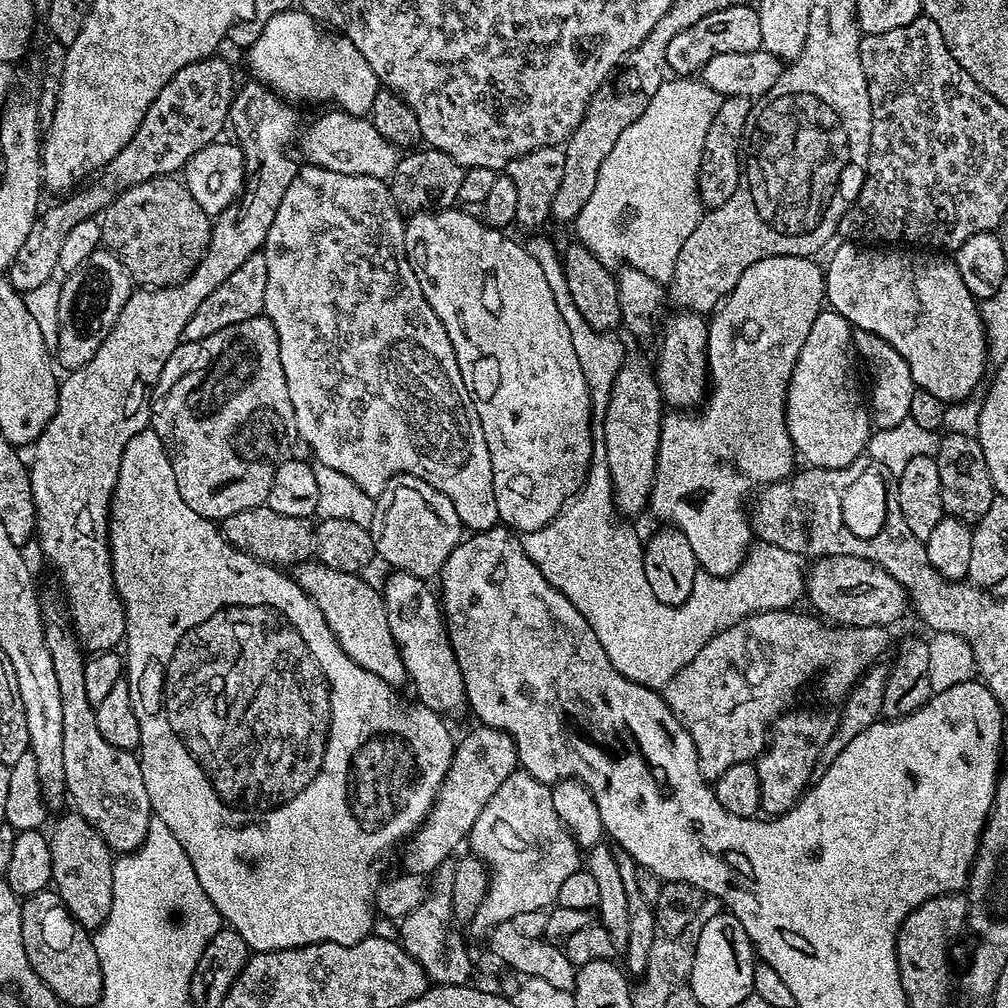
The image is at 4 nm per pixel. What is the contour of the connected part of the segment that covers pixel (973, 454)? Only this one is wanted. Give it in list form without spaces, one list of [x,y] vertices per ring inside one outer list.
[[[949,432],[941,439],[935,458],[942,478],[945,513],[953,520],[963,520],[965,524],[975,526],[990,510],[992,499],[998,494],[992,485],[990,466],[986,466],[986,454],[982,454],[979,439]]]

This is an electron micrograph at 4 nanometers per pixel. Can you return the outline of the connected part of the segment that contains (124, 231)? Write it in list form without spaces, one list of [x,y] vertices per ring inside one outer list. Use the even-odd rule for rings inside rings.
[[[175,175],[156,176],[153,180],[146,180],[123,189],[104,209],[99,221],[103,247],[115,252],[117,258],[126,266],[126,270],[132,274],[133,281],[148,290],[175,288],[177,284],[183,283],[202,263],[212,244],[213,217],[207,216],[202,206],[194,202],[187,184],[181,182]]]

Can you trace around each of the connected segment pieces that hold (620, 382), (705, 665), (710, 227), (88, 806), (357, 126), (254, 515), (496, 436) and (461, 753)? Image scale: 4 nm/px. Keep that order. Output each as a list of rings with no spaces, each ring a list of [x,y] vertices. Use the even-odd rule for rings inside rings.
[[[638,358],[625,359],[612,384],[600,433],[606,446],[606,462],[610,466],[612,501],[621,517],[636,516],[649,507],[652,487],[656,484],[656,459],[665,414],[664,392],[653,367],[651,370],[646,361]]]
[[[800,610],[756,612],[752,616],[742,617],[736,624],[732,624],[728,628],[721,628],[716,635],[710,638],[710,642],[701,644],[698,654],[694,654],[694,658],[691,662],[676,671],[674,678],[670,678],[670,682],[664,685],[662,689],[663,698],[670,706],[672,713],[680,717],[680,720],[684,723],[684,729],[690,734],[690,738],[694,742],[696,753],[698,754],[698,766],[705,780],[714,782],[723,772],[730,770],[730,766],[755,761],[766,747],[766,729],[775,721],[777,716],[781,715],[781,713],[791,705],[788,703],[795,698],[796,691],[798,691],[811,676],[816,676],[819,672],[824,675],[824,692],[826,695],[840,696],[839,698],[847,697],[857,681],[863,677],[860,675],[862,675],[888,648],[888,634],[890,634],[888,628],[846,628],[837,626],[831,622],[825,622],[815,615],[812,615],[813,617],[807,616],[804,612],[796,611]]]
[[[741,203],[741,208],[737,206],[725,206],[719,210],[709,211],[698,222],[698,226],[694,226],[694,234],[690,234],[690,238],[686,238],[681,252],[678,254],[678,262],[674,266],[674,274],[672,275],[672,283],[667,285],[666,292],[680,308],[688,308],[692,314],[712,314],[720,308],[727,300],[728,296],[738,286],[740,279],[746,270],[750,270],[750,266],[754,266],[754,262],[762,262],[762,258],[774,258],[775,256],[806,256],[815,257],[817,253],[812,248],[800,248],[796,246],[798,242],[784,242],[782,246],[778,246],[780,238],[766,238],[766,224],[762,224],[762,220],[750,220],[750,216],[756,216],[754,206],[750,203]]]
[[[45,603],[42,608],[43,615],[46,617],[47,623],[44,625],[44,637],[46,638],[46,646],[50,650],[50,658],[54,662],[54,674],[58,677],[58,694],[62,694],[62,762],[64,766],[64,786],[66,789],[67,799],[73,800],[75,811],[82,814],[82,818],[89,820],[98,830],[98,834],[102,834],[102,838],[116,854],[127,854],[135,852],[140,847],[140,843],[146,838],[148,833],[148,823],[154,819],[154,813],[150,806],[150,794],[146,794],[146,786],[142,782],[142,770],[140,769],[140,761],[135,751],[127,748],[119,748],[118,746],[110,746],[110,742],[106,742],[106,738],[102,738],[102,733],[98,730],[98,722],[96,721],[96,709],[90,702],[90,698],[86,698],[86,678],[84,677],[85,655],[82,653],[79,640],[76,639],[71,627],[67,623],[59,624],[60,612],[54,605]]]
[[[324,110],[320,117],[301,131],[298,136],[298,148],[304,155],[303,163],[314,168],[334,170],[338,174],[365,176],[387,181],[398,166],[402,155],[378,130],[374,130],[371,119],[363,116],[351,116],[343,110]]]
[[[267,506],[230,514],[222,522],[222,535],[229,544],[273,566],[295,566],[311,561],[316,550],[316,529],[311,519],[290,518],[290,514],[278,514]]]
[[[433,210],[415,213],[407,221],[404,230],[404,243],[408,245],[408,258],[412,261],[412,269],[422,286],[422,294],[426,294],[426,302],[438,314],[442,326],[446,326],[446,334],[451,338],[454,354],[458,358],[458,366],[462,370],[462,378],[472,391],[472,401],[476,403],[478,418],[482,422],[482,430],[486,434],[486,446],[490,450],[490,466],[494,470],[494,498],[498,502],[500,524],[515,530],[517,533],[533,532],[559,515],[565,505],[579,492],[588,476],[588,468],[592,464],[592,395],[588,389],[586,378],[582,374],[582,362],[578,362],[578,354],[574,352],[574,342],[562,313],[550,290],[550,283],[542,272],[538,262],[528,253],[525,245],[519,240],[511,240],[499,228],[489,228],[483,219],[471,216],[471,211]]]
[[[476,726],[473,732],[466,733],[461,740],[459,737],[458,743],[453,747],[452,761],[446,770],[440,789],[436,792],[436,800],[432,804],[432,808],[420,820],[419,827],[407,837],[406,843],[403,845],[403,848],[405,847],[403,871],[430,874],[438,865],[445,863],[451,857],[448,855],[460,843],[463,845],[467,841],[474,822],[478,822],[478,814],[482,814],[486,802],[490,802],[490,798],[494,798],[498,786],[502,786],[502,782],[506,782],[506,778],[510,778],[510,774],[517,771],[517,768],[516,743],[508,737],[507,732],[497,728]]]

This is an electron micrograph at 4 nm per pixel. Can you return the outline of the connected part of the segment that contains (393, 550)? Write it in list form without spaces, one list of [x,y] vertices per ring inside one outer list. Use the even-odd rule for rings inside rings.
[[[402,475],[394,477],[386,486],[384,493],[376,500],[374,539],[379,559],[386,561],[395,571],[409,572],[428,582],[431,581],[431,576],[439,577],[443,573],[445,562],[460,545],[462,525],[458,518],[458,510],[454,510],[454,502],[450,502],[446,494],[434,490],[430,482],[422,482],[422,478]]]

